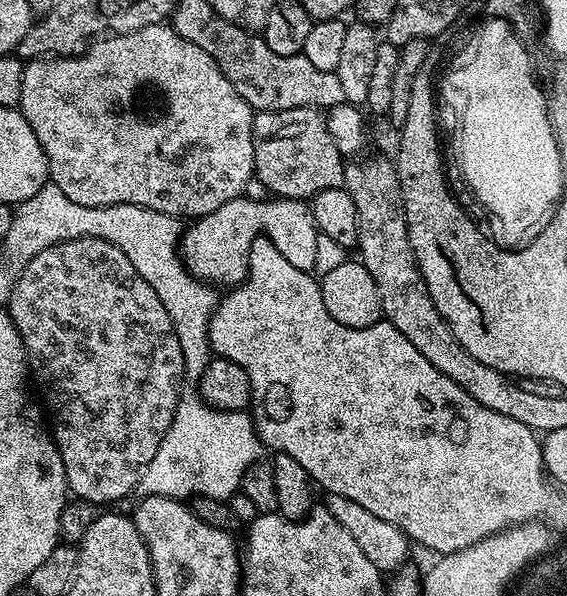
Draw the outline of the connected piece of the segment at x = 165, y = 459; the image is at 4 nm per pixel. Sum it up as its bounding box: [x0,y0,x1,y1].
[136,388,262,500]

